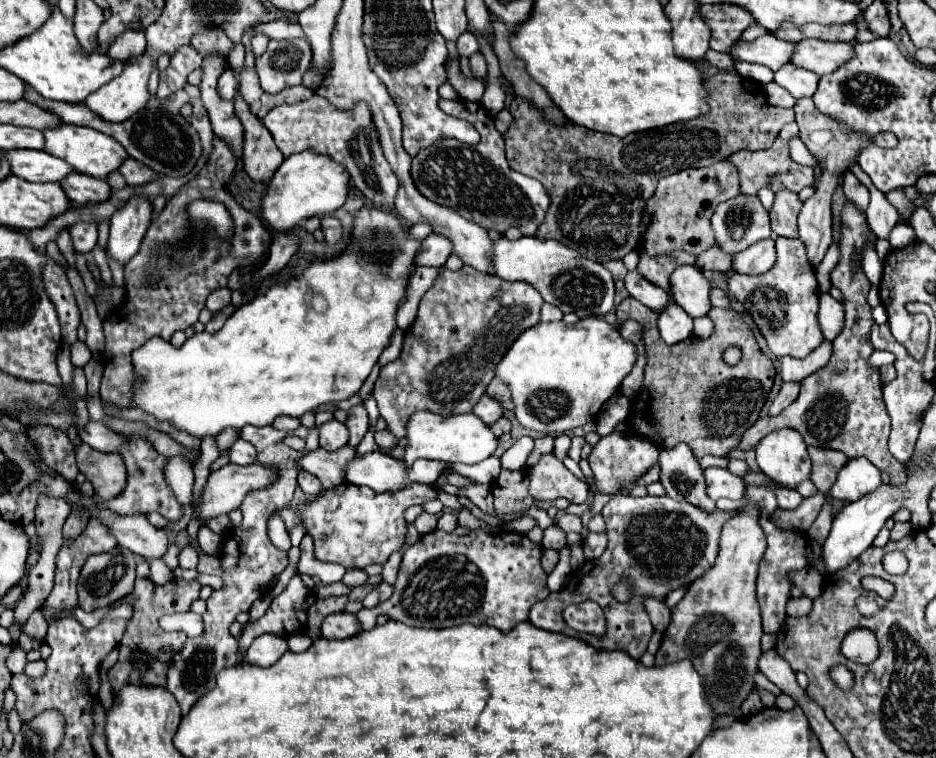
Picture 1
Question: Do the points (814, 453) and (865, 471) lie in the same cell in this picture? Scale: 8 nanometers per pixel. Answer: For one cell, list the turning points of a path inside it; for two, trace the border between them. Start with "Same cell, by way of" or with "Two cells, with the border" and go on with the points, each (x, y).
Two cells, with the border (827, 496), (836, 482), (841, 468), (850, 459)

